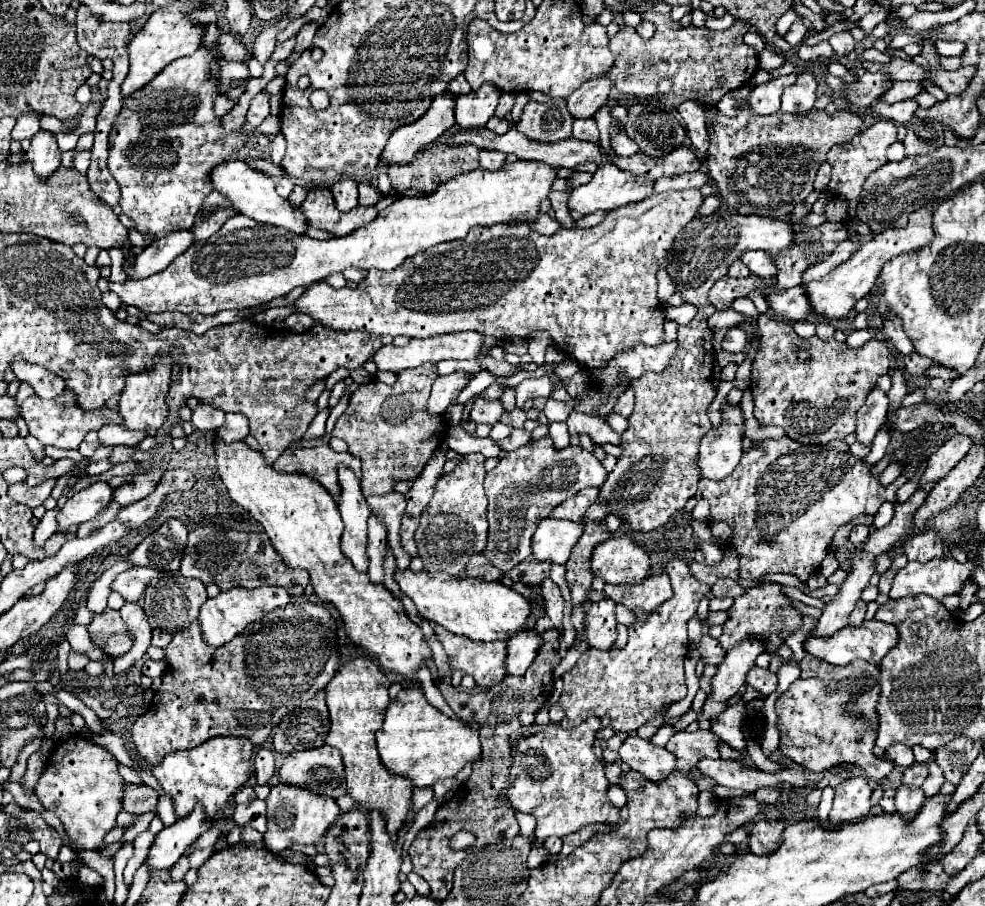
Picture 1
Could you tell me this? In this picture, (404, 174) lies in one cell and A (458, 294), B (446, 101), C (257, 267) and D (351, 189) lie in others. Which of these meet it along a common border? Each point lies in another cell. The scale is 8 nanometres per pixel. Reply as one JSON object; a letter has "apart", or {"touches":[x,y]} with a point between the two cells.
{"A":"apart","B":{"touches":[412,158]},"C":{"touches":[451,178]},"D":"apart"}

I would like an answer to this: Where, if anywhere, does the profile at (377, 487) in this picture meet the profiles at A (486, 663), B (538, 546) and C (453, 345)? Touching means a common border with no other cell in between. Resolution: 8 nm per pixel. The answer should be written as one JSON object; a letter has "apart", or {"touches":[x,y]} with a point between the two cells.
{"A":"apart","B":"apart","C":{"touches":[416,367]}}

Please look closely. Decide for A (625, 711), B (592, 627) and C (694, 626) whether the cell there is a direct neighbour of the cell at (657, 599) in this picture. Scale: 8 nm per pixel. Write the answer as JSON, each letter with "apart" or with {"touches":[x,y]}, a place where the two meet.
{"A":{"touches":[668,598]},"B":{"touches":[612,601]},"C":"apart"}

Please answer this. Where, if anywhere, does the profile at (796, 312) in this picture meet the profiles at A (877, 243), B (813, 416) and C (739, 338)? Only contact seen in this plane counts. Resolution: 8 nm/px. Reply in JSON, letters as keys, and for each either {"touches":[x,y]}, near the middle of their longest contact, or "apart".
{"A":{"touches":[808,299]},"B":{"touches":[776,317]},"C":"apart"}

